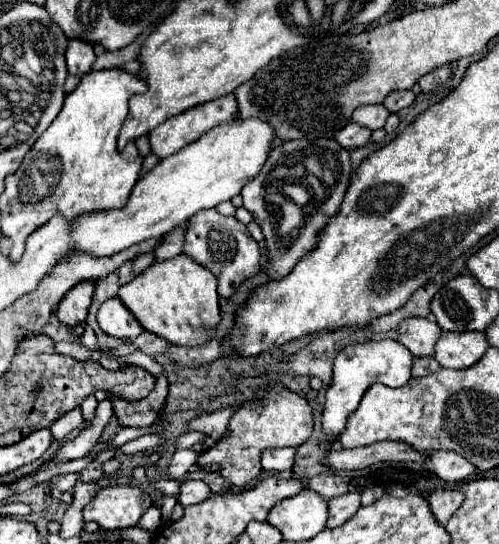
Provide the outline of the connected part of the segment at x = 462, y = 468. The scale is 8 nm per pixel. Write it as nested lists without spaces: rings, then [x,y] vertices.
[[[434,452],[430,460],[434,464],[434,474],[448,482],[466,480],[476,472],[476,466],[456,452]]]

